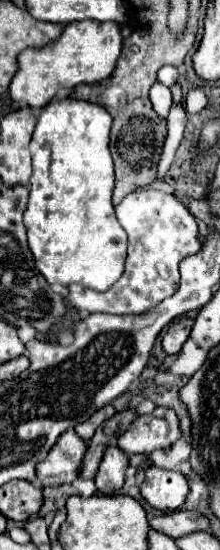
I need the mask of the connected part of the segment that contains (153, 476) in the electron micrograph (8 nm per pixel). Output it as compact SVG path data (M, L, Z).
M149 466L145 478L139 484L141 496L159 510L177 510L185 504L189 494L187 478L181 472L165 470L159 466Z

